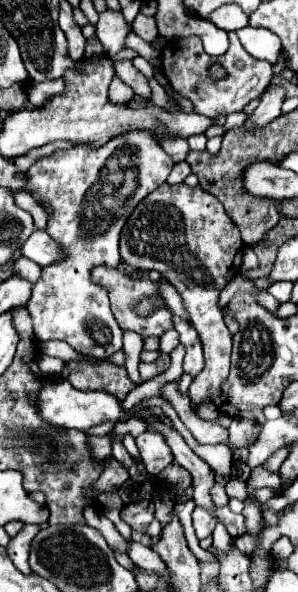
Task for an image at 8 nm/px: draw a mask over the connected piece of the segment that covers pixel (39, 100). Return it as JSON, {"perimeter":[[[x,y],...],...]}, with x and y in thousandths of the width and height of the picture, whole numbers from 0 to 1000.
{"perimeter":[[[198,132],[198,135],[171,135],[171,139],[111,139],[91,145],[91,166],[111,179],[124,182],[144,182],[178,162],[191,159],[211,159],[218,155],[218,135]]]}

